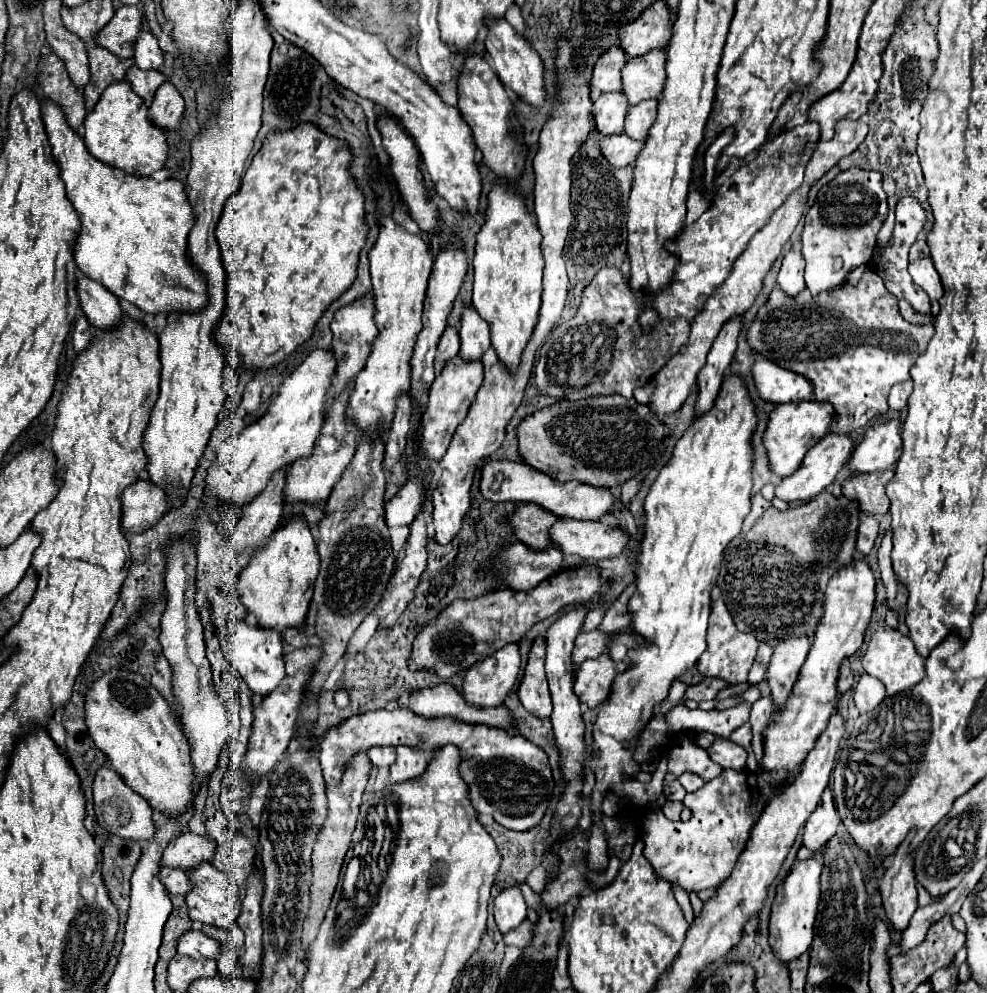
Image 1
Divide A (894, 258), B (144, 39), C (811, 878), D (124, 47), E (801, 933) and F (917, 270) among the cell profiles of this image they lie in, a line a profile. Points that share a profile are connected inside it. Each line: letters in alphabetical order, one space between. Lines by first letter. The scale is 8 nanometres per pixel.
A
B
C E
D
F

